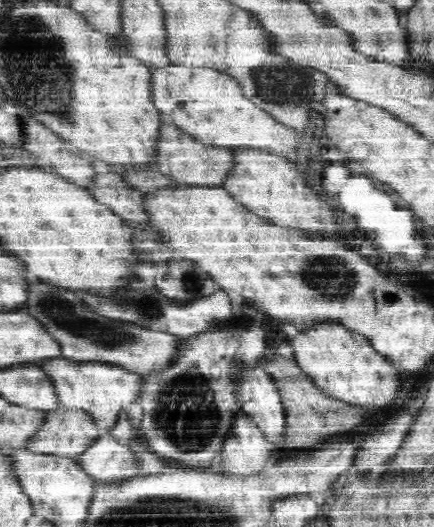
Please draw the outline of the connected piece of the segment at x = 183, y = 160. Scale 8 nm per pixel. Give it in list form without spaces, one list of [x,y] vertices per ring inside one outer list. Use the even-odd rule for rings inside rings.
[[[164,125],[162,131],[162,143],[158,147],[154,169],[168,175],[179,185],[190,183],[188,186],[224,186],[226,180],[236,171],[237,156],[234,149],[206,145],[178,126]]]

